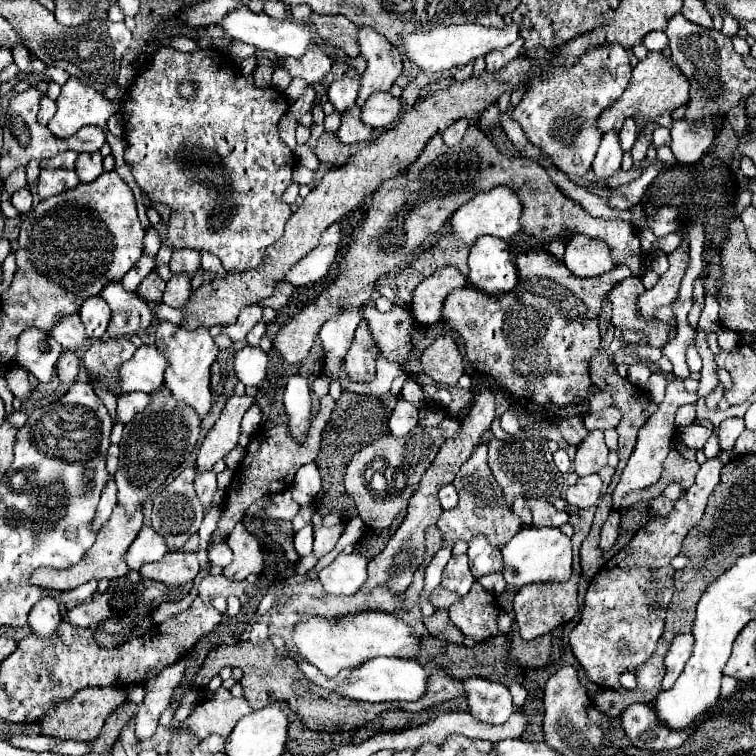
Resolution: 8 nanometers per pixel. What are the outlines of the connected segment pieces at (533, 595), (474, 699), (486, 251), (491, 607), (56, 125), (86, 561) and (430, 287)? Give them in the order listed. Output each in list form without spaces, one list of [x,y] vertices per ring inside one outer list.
[[[586,534],[580,536],[580,540],[572,540],[574,546],[574,572],[572,578],[560,584],[528,584],[522,586],[514,594],[514,612],[516,612],[516,622],[520,628],[520,636],[524,640],[534,640],[538,636],[548,634],[552,628],[572,620],[578,612],[578,580],[580,580],[580,546],[584,542]]]
[[[470,678],[464,680],[464,690],[470,704],[470,712],[482,722],[502,724],[514,712],[510,690],[498,682],[490,682],[484,678]]]
[[[482,236],[470,248],[468,282],[486,294],[506,294],[518,282],[518,270],[504,240]]]
[[[474,582],[470,592],[462,598],[462,602],[450,606],[450,618],[456,624],[456,628],[462,630],[464,636],[482,642],[498,634],[498,608],[498,598],[486,592],[478,582]]]
[[[70,78],[62,86],[56,104],[58,112],[48,122],[48,128],[58,138],[70,138],[88,124],[108,130],[106,122],[114,114],[114,104],[78,78]]]
[[[116,506],[114,512],[112,512],[112,516],[110,516],[110,520],[108,520],[108,522],[104,524],[104,528],[98,532],[94,546],[84,554],[84,558],[82,558],[76,566],[66,568],[66,570],[38,568],[38,570],[32,574],[30,582],[36,584],[36,586],[40,586],[40,588],[72,590],[72,588],[76,588],[76,586],[80,586],[80,584],[92,580],[92,578],[96,578],[96,580],[114,580],[114,578],[126,576],[128,566],[126,566],[126,562],[124,562],[124,554],[126,554],[128,546],[134,542],[136,534],[140,532],[140,528],[142,528],[142,518],[144,518],[142,510],[138,510],[132,518],[128,518],[126,512],[124,512],[124,508]]]
[[[448,266],[448,268],[436,270],[414,290],[414,296],[412,296],[414,318],[426,326],[436,324],[440,320],[440,312],[446,296],[452,290],[464,288],[464,286],[466,286],[466,278],[456,268]]]

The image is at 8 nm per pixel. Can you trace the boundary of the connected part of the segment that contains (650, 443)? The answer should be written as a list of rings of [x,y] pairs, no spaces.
[[[674,378],[668,388],[666,388],[666,398],[664,402],[658,406],[658,410],[650,416],[650,420],[644,424],[644,428],[638,432],[638,442],[636,442],[636,448],[622,472],[622,478],[618,482],[618,486],[614,488],[612,492],[612,500],[614,500],[614,508],[620,508],[620,502],[622,498],[632,492],[632,490],[638,490],[638,488],[648,488],[652,484],[656,484],[660,480],[660,474],[662,474],[662,462],[664,458],[668,456],[670,452],[670,446],[672,446],[672,438],[676,434],[676,426],[674,426],[674,414],[678,410],[678,406],[682,404],[693,404],[698,401],[698,397],[695,392],[688,392],[682,384],[682,380]]]

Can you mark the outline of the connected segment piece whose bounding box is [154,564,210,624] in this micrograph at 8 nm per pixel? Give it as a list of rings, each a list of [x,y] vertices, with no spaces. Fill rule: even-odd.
[[[206,564],[206,566],[199,571],[193,582],[192,589],[181,601],[163,602],[160,605],[160,608],[154,612],[154,620],[156,620],[156,624],[164,622],[164,620],[170,618],[170,616],[180,614],[182,610],[186,610],[191,606],[192,602],[198,597],[198,586],[200,585],[201,579],[208,574],[208,570],[210,570],[210,564]]]

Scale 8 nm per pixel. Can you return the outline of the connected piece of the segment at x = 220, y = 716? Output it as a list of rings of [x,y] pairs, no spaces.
[[[218,688],[214,698],[200,700],[188,718],[184,720],[184,728],[190,730],[198,740],[208,738],[210,734],[230,736],[236,722],[250,714],[252,708],[246,698],[234,698],[226,688]]]

